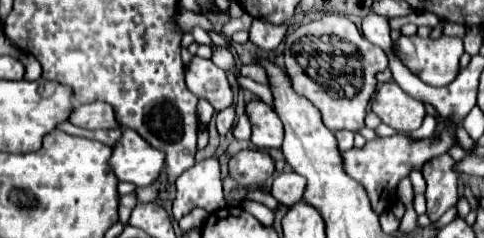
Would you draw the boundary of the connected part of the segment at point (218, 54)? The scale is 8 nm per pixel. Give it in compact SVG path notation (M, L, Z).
M211 45L211 49L213 49L213 61L221 67L221 69L231 69L231 67L235 67L235 61L233 61L233 55L231 55L231 51L227 49L227 47L221 47L221 45Z

